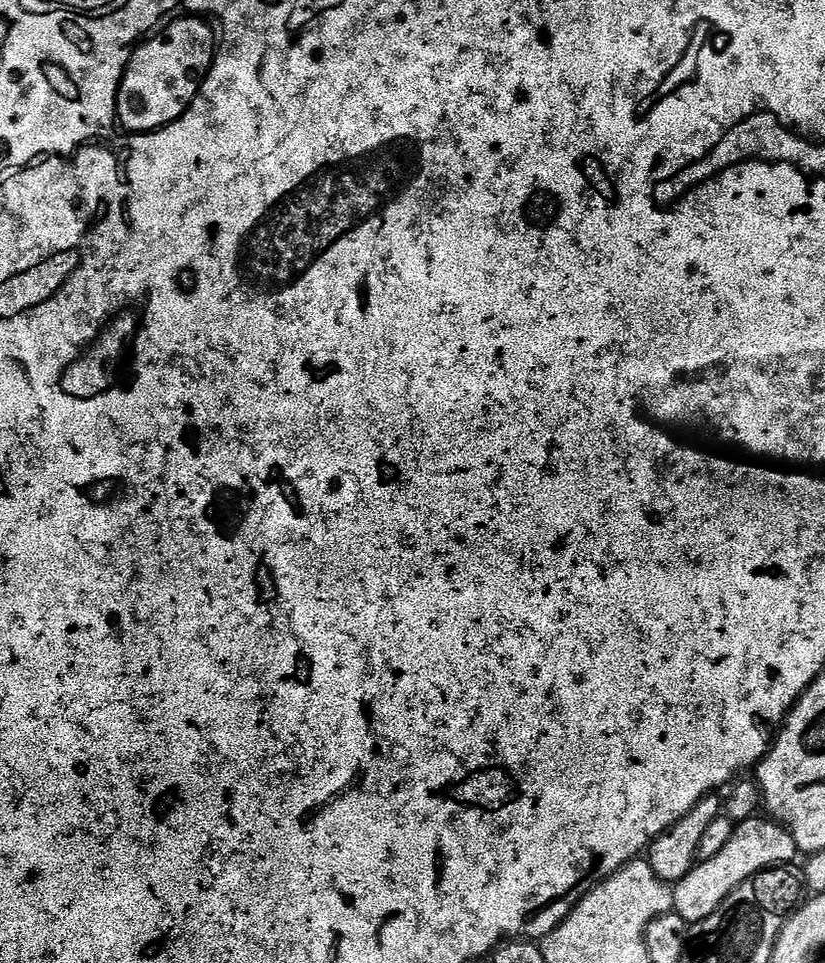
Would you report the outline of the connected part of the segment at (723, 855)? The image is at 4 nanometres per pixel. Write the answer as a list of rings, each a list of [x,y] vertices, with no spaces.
[[[753,818],[735,825],[730,842],[722,846],[720,853],[714,854],[714,858],[709,860],[699,861],[688,871],[686,878],[682,878],[674,885],[672,894],[676,903],[674,910],[689,926],[710,918],[710,914],[718,910],[720,903],[751,876],[757,876],[766,868],[791,865],[793,863],[791,860],[798,856],[794,838],[785,825],[771,818],[760,819]]]

